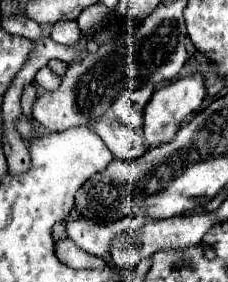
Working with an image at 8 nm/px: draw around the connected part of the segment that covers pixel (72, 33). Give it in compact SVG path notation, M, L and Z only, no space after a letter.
M57 22L51 26L51 38L59 44L75 44L79 40L81 32L77 22Z

